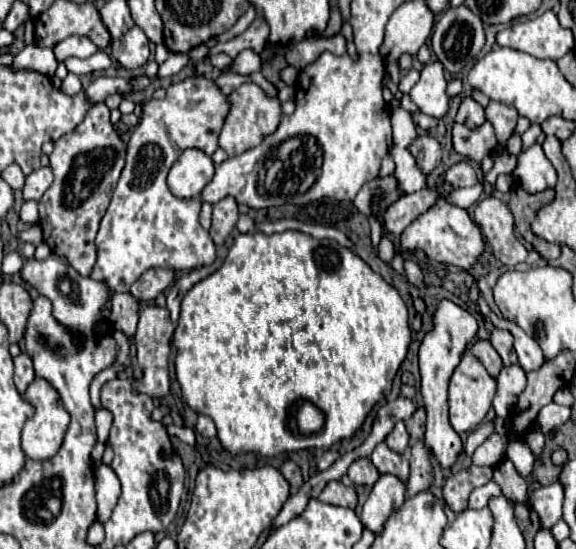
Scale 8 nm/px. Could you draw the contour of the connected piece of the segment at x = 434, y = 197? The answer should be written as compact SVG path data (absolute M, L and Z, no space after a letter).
M421 189L407 197L401 197L393 203L385 213L385 231L391 235L401 235L403 229L421 213L427 213L441 199L441 191L437 189Z

